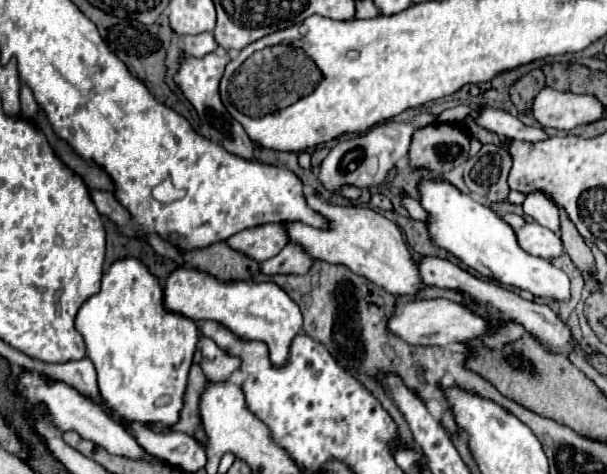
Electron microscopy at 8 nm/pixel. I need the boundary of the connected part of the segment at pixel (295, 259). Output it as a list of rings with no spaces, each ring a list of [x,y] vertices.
[[[288,243],[276,257],[260,265],[264,275],[304,275],[312,265],[312,257],[302,251],[302,247]]]

